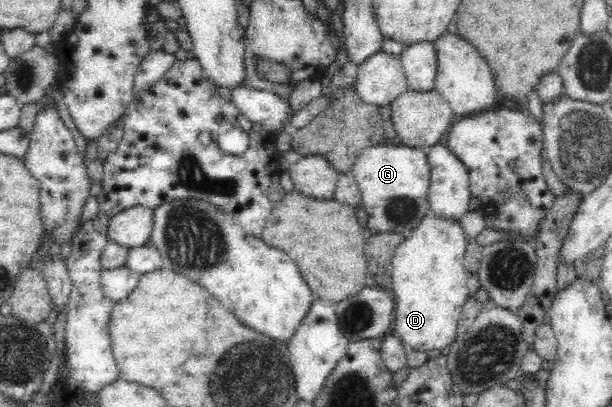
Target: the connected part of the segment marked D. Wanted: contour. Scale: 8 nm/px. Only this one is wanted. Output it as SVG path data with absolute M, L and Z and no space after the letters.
M432 213L395 249L389 286L395 299L391 332L402 340L404 347L426 352L442 350L454 341L463 304L470 293L466 286L470 273L463 261L465 251L466 236L460 222Z

